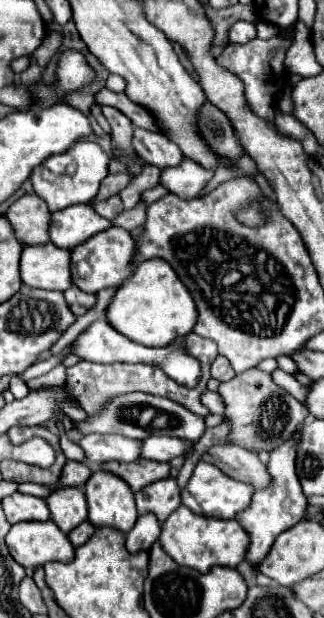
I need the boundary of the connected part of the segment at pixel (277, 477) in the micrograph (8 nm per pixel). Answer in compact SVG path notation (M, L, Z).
M296 437L290 439L290 441L286 441L284 445L280 445L278 449L274 449L270 453L268 473L272 477L272 485L268 485L268 489L256 491L254 497L252 497L250 509L246 509L240 515L236 515L236 521L240 521L240 525L244 525L244 529L250 533L250 549L248 549L246 559L252 561L254 565L258 565L266 557L266 553L270 551L274 539L282 531L290 529L292 525L296 525L304 517L304 511L308 507L306 495L302 493L302 487L298 483L296 471L294 471L294 461L296 461L294 441L296 441Z

